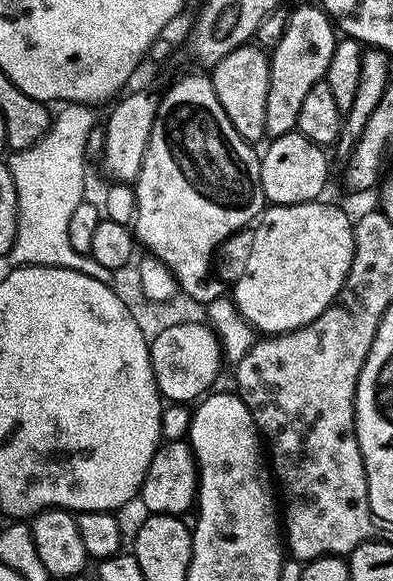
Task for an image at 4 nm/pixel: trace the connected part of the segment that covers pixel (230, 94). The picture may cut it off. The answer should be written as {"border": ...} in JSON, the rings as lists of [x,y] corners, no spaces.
{"border":[[[259,45],[246,47],[234,47],[228,55],[223,56],[220,63],[214,64],[215,73],[211,75],[212,83],[217,93],[217,101],[221,101],[221,109],[225,109],[225,117],[233,121],[233,129],[237,129],[240,135],[248,141],[264,138],[267,126],[265,125],[265,101],[269,93],[269,77],[271,76],[271,60],[268,52]]]}

